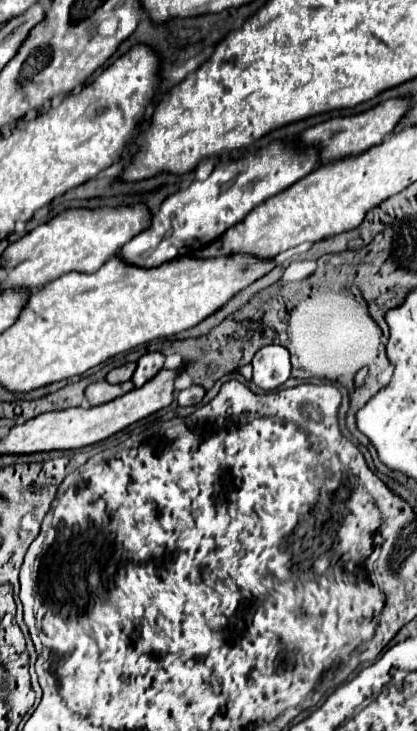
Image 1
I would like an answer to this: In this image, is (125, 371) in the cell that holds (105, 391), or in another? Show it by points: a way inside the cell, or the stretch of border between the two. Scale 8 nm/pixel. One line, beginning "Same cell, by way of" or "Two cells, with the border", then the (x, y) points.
Two cells, with the border (105, 379), (108, 382), (110, 382), (110, 384), (119, 384), (131, 381)

